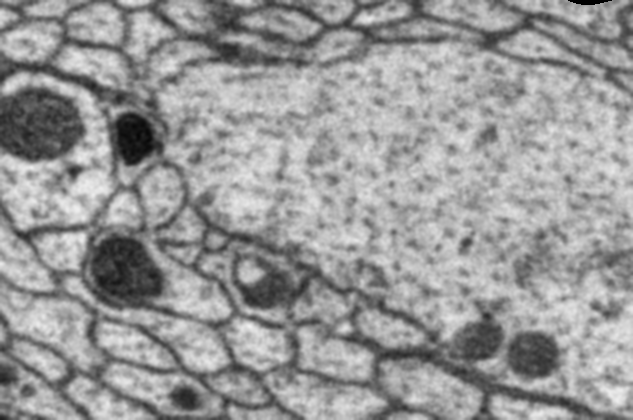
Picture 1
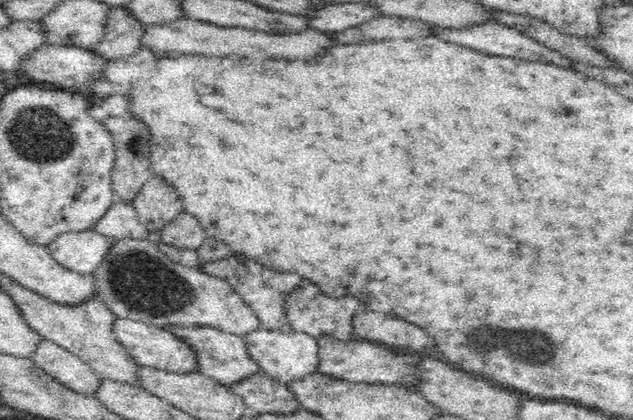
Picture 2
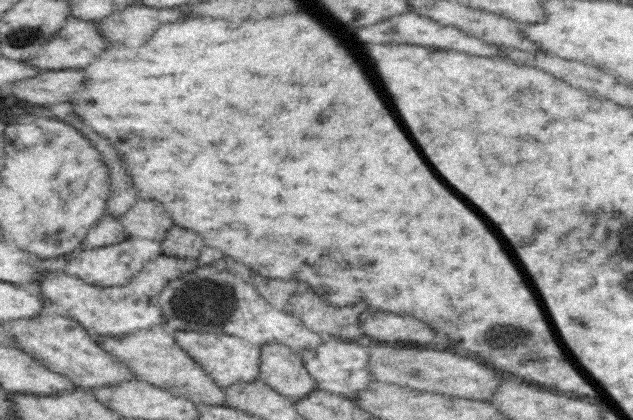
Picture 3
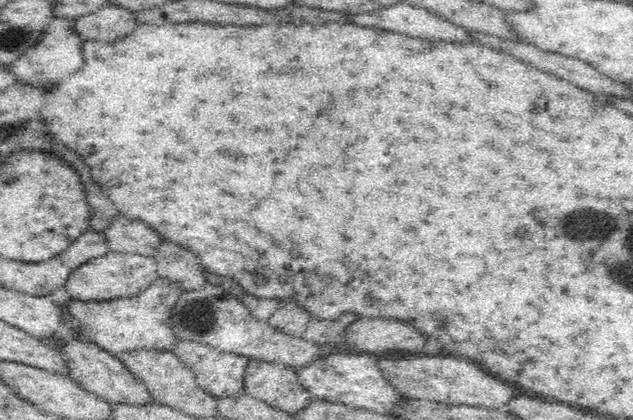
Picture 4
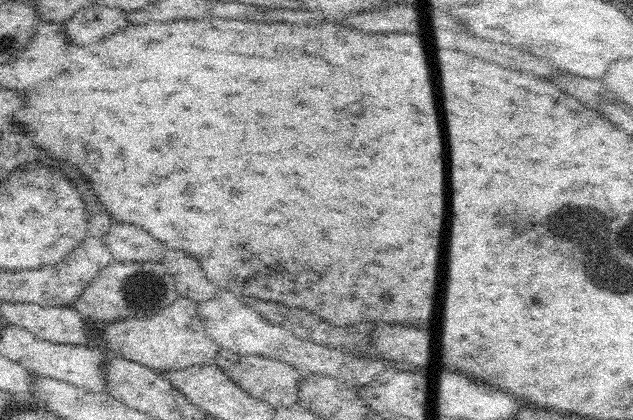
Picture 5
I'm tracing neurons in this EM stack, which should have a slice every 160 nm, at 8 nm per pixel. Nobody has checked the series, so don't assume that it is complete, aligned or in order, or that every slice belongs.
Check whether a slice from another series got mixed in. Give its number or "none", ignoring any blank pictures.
none

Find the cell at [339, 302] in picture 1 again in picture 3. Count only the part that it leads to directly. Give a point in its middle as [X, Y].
[318, 315]

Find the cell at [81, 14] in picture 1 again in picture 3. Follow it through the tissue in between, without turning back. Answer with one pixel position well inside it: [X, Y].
[26, 27]

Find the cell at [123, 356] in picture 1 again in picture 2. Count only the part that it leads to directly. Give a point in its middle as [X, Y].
[155, 348]

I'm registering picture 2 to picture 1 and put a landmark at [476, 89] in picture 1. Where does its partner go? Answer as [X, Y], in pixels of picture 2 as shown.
[475, 91]

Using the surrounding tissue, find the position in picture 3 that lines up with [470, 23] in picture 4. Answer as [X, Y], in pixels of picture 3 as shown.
[455, 29]

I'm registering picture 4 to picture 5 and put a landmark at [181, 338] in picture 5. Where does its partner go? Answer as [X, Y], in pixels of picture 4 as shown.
[166, 336]

